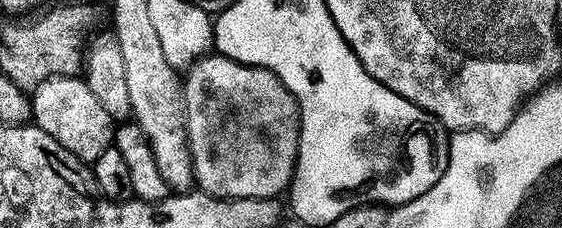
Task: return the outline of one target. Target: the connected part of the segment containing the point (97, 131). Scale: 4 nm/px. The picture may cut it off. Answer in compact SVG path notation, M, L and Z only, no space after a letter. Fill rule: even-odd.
M78 76L48 78L35 88L30 94L30 99L31 119L36 127L45 130L46 134L50 134L84 163L94 163L102 152L113 145L115 121L98 102L85 79Z

